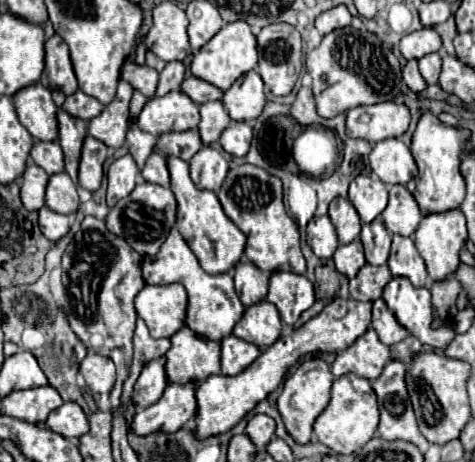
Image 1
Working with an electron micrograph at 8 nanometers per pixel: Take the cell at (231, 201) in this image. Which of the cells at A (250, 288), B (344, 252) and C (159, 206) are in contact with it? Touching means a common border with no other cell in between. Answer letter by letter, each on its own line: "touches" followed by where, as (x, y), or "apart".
A: touches (257, 266)
B: apart
C: apart

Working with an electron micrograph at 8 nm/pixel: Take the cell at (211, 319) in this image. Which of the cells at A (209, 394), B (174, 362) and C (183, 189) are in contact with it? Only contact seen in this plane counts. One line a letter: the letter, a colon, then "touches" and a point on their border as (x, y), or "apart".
A: apart
B: touches (200, 335)
C: touches (197, 257)

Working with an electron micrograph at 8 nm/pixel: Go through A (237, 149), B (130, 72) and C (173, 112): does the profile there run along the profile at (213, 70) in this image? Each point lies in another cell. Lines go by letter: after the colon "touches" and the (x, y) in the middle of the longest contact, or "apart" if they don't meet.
A: apart
B: apart
C: apart

